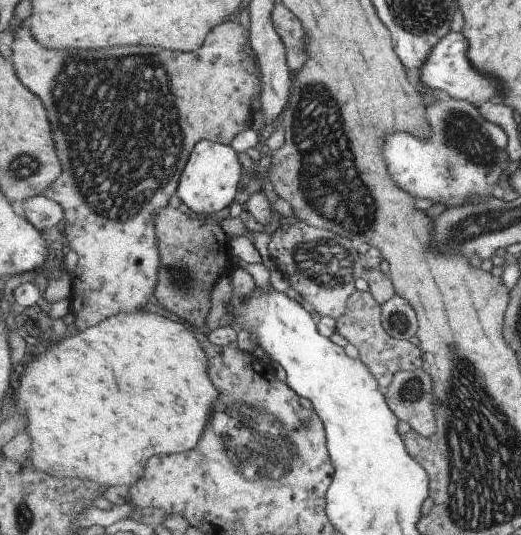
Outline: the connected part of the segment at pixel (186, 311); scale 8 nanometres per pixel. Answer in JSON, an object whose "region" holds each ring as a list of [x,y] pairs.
{"region":[[[172,205],[164,207],[154,217],[154,233],[160,253],[160,281],[154,291],[156,301],[190,325],[202,332],[207,331],[205,321],[208,321],[212,311],[213,287],[230,270],[232,255],[228,246],[229,236],[224,233],[219,221],[190,217]]]}

